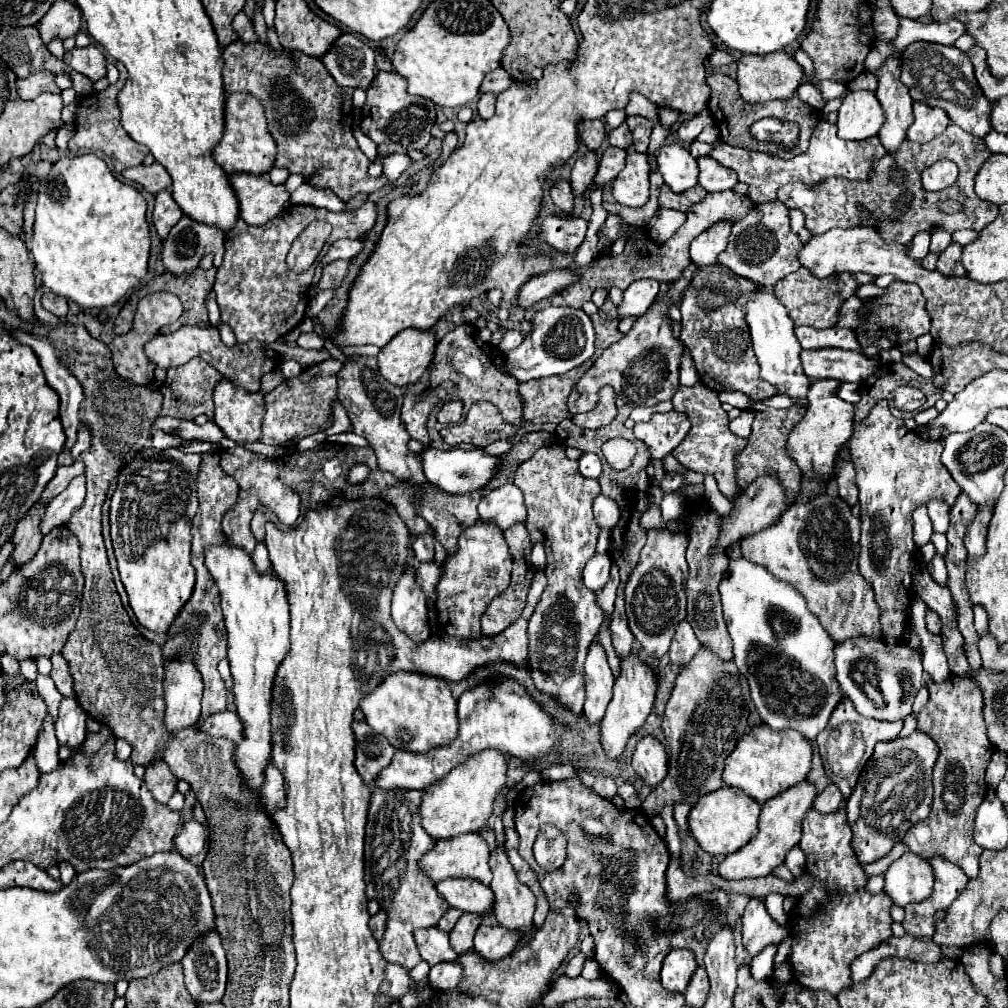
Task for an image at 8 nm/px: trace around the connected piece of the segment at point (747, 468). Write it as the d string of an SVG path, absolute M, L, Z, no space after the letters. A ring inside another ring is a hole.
M757 402L751 406L751 412L755 414L753 432L751 432L747 448L737 458L737 484L741 488L745 488L747 484L753 482L753 478L771 474L781 480L781 484L787 488L789 500L793 500L797 496L797 488L801 482L801 470L797 470L797 464L789 458L789 454L785 450L785 442L793 430L793 426L797 426L797 422L801 422L801 418L805 416L805 410L799 406L791 406L787 410L775 410L775 408L767 408L765 404Z

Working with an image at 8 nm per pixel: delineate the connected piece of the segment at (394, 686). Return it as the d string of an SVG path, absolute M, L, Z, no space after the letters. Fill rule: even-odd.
M395 672L387 676L371 694L363 696L361 700L361 710L365 712L367 724L387 736L387 740L397 748L397 750L407 750L407 752L429 752L431 748L437 746L447 746L457 738L459 722L457 722L457 700L451 694L449 682L437 676L427 676L427 674L417 674L417 672Z

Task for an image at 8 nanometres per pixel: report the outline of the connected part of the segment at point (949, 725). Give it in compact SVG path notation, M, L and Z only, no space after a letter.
M949 676L943 682L929 682L927 688L931 698L917 716L917 730L931 736L939 746L939 758L933 768L935 798L929 818L911 826L903 836L903 842L911 848L911 852L927 860L939 854L963 868L969 878L977 878L979 856L983 850L977 842L973 842L973 818L977 814L977 806L985 800L985 770L995 752L985 732L981 690L969 678L957 676Z

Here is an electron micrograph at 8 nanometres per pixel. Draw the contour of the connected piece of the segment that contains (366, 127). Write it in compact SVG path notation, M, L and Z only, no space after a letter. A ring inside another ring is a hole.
M379 70L367 88L367 102L363 106L363 132L377 144L381 158L389 154L407 154L409 150L423 150L431 140L431 128L437 116L437 106L427 98L417 98L407 92L407 82L397 72Z

